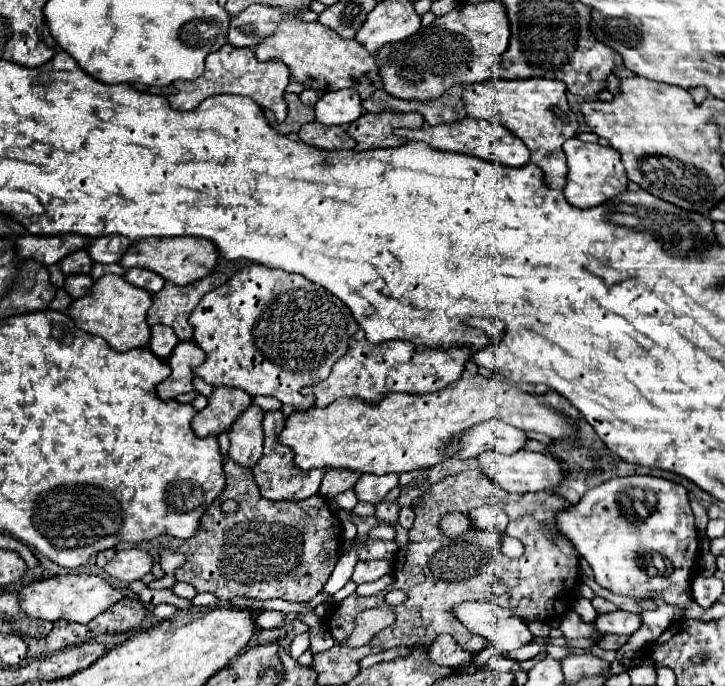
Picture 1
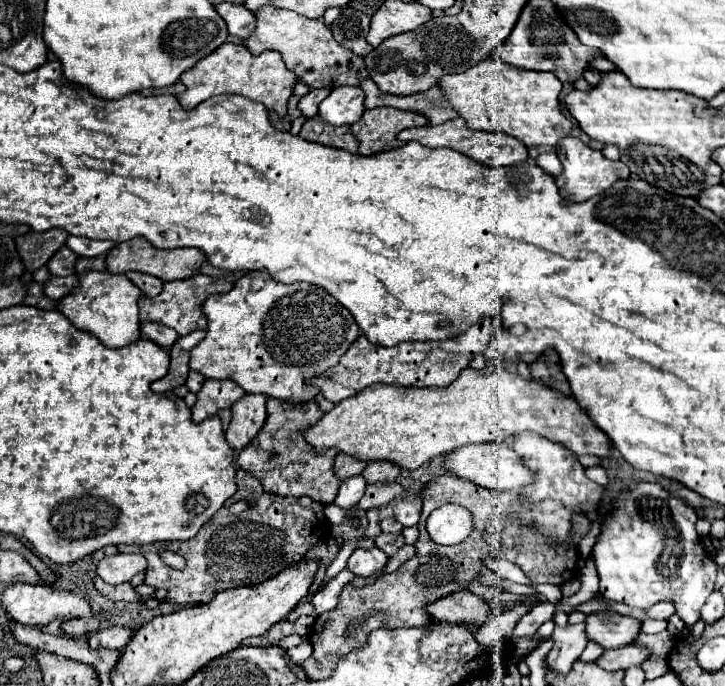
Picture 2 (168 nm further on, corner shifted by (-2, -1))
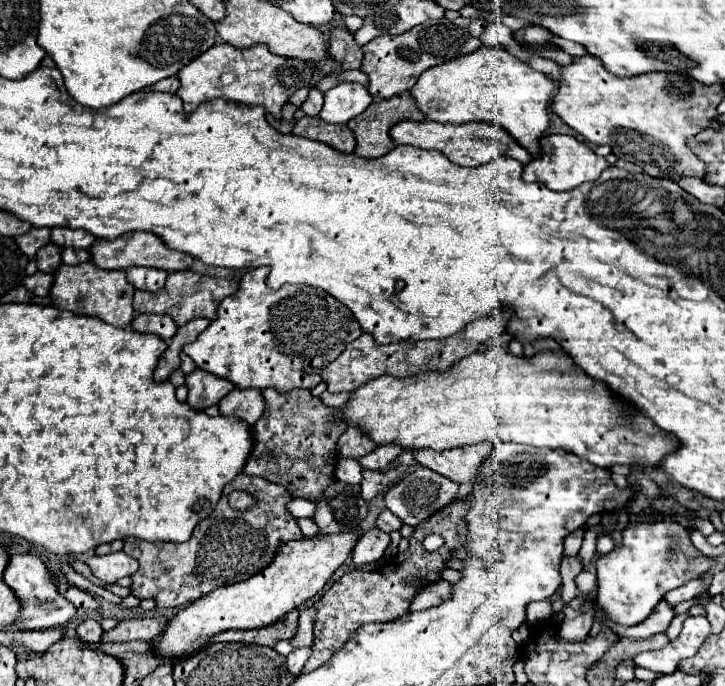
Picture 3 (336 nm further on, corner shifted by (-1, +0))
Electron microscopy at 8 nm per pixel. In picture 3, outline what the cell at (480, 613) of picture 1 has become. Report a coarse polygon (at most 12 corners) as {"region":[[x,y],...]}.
{"region":[[445,580],[415,596],[411,612],[449,600],[453,586]]}

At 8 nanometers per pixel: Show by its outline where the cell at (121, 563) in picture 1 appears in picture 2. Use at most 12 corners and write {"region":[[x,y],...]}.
{"region":[[116,553],[96,565],[110,585],[130,581],[146,569],[142,555]]}

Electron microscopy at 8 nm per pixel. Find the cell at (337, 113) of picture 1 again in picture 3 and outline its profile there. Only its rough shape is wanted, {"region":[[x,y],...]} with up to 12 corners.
{"region":[[343,82],[325,92],[319,116],[345,124],[373,98],[365,86]]}

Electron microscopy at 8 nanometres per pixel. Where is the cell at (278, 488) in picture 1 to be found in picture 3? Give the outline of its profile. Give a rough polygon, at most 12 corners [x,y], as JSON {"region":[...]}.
{"region":[[263,390],[243,474],[319,502],[345,424],[309,390]]}

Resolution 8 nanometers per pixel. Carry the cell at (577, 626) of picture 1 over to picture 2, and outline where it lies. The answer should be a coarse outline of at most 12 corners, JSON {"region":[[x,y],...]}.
{"region":[[616,611],[586,617],[588,639],[604,649],[634,643],[642,623]]}

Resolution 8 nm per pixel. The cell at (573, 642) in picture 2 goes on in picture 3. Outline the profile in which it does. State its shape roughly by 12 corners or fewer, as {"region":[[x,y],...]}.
{"region":[[591,602],[583,612],[563,608],[565,620],[559,636],[565,642],[581,642],[595,622]]}

